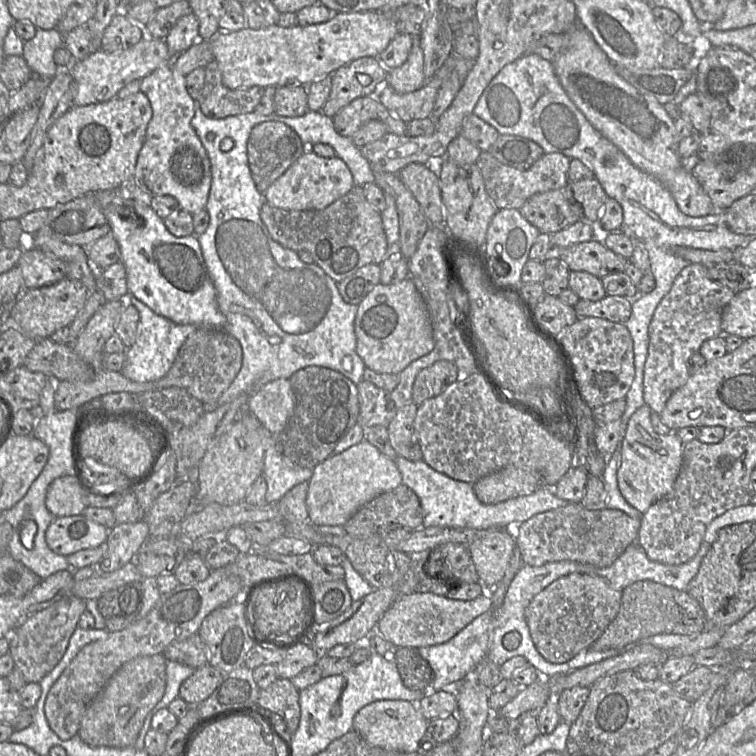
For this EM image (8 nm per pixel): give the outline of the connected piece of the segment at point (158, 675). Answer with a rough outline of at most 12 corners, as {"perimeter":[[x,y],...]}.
{"perimeter":[[163,654],[127,661],[85,710],[90,747],[133,747],[165,686]]}

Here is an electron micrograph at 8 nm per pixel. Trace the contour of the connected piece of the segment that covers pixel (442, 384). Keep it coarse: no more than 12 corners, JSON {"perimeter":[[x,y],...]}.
{"perimeter":[[437,360],[417,374],[412,402],[438,396],[459,377],[454,363]]}

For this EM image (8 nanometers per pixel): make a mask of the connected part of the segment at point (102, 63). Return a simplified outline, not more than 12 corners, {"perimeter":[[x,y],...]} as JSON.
{"perimeter":[[146,36],[73,62],[73,106],[109,101],[174,58]]}

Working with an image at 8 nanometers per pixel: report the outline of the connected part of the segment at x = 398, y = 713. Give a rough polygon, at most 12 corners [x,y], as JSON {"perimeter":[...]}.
{"perimeter":[[379,700],[353,718],[368,744],[414,753],[428,720],[417,703]]}

